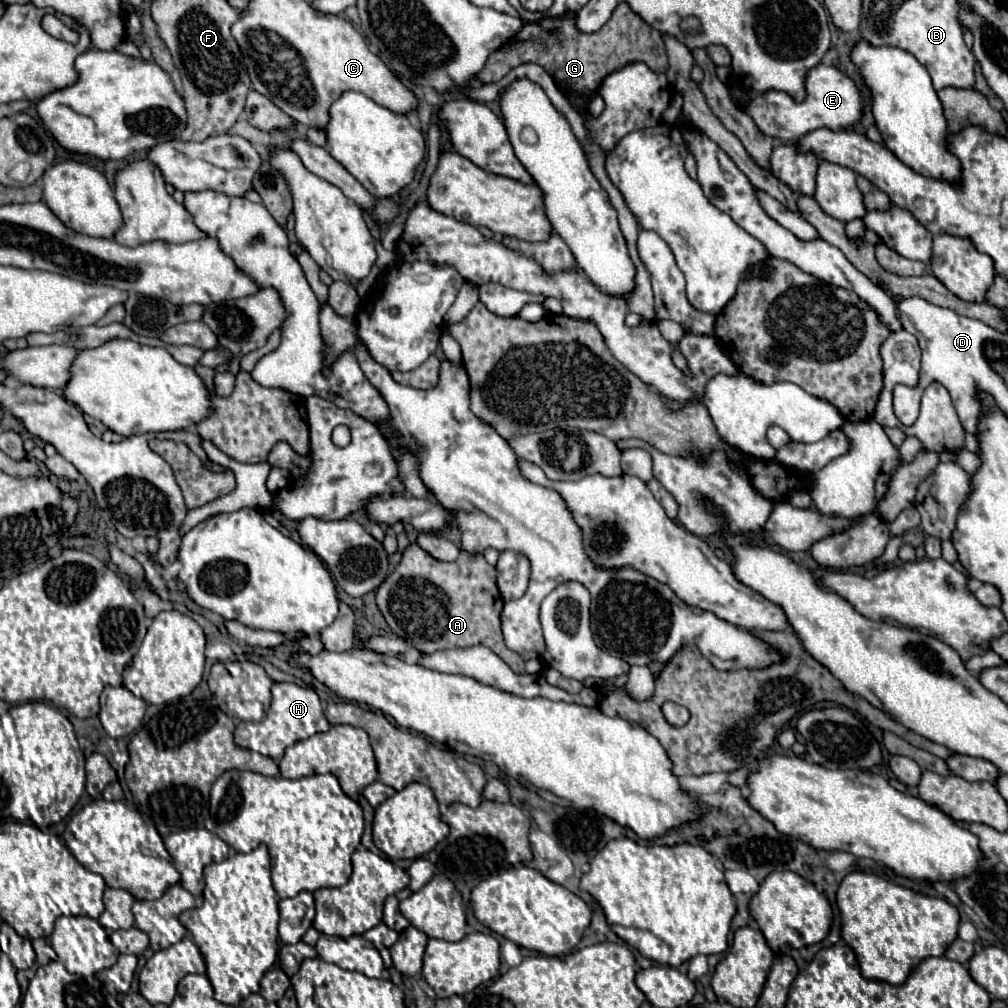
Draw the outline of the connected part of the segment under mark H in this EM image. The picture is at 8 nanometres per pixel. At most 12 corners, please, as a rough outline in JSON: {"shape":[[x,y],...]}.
{"shape":[[271,686],[259,724],[237,722],[235,744],[281,760],[287,746],[327,732],[319,696]]}

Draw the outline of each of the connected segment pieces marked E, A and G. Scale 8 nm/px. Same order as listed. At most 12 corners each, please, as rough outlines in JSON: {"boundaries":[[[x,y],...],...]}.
{"boundaries":[[[835,66],[807,74],[807,98],[769,90],[747,114],[781,142],[843,130],[863,116],[857,84]],[[409,544],[379,586],[393,634],[421,654],[501,636],[495,566]],[[629,4],[585,34],[575,12],[527,22],[479,82],[539,64],[581,112],[631,62],[667,70],[661,34]]]}

